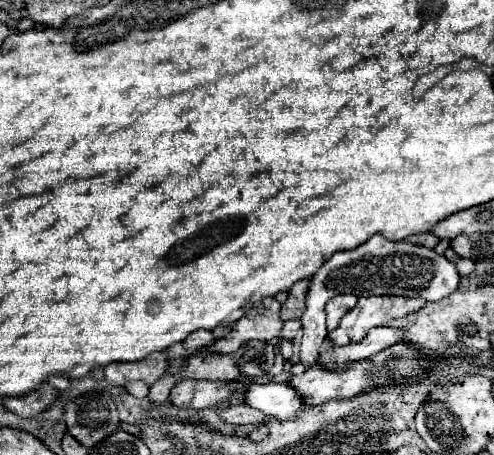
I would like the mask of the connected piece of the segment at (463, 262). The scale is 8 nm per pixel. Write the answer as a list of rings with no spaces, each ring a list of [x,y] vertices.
[[[447,249],[447,253],[445,253],[445,257],[449,259],[449,261],[453,261],[453,265],[457,267],[457,271],[459,271],[459,275],[461,277],[465,277],[465,275],[469,275],[471,271],[473,271],[473,261],[471,259],[465,259],[465,257],[459,257],[455,251],[451,251],[451,249]]]

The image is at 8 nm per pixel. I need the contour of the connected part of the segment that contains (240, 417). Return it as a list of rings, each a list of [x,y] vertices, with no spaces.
[[[231,405],[231,407],[225,407],[225,409],[219,409],[217,415],[223,419],[223,423],[227,425],[259,425],[261,421],[263,423],[271,423],[275,419],[271,419],[269,415],[257,411],[257,409],[251,409],[247,405]]]

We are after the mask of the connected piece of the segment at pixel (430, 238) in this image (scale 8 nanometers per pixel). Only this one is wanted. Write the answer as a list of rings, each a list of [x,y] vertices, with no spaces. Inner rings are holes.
[[[431,233],[411,235],[407,241],[409,241],[409,243],[413,243],[413,245],[421,245],[421,247],[427,247],[427,249],[435,249],[435,245],[439,243],[439,239],[437,239],[435,235],[431,235]]]

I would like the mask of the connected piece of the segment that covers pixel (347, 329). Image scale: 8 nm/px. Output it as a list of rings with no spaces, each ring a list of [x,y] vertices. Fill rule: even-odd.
[[[395,295],[361,297],[355,309],[351,309],[341,319],[341,325],[329,333],[331,343],[337,347],[359,343],[369,329],[381,327],[391,319],[415,313],[421,307],[425,307],[425,303],[427,303],[425,299],[401,299]]]

